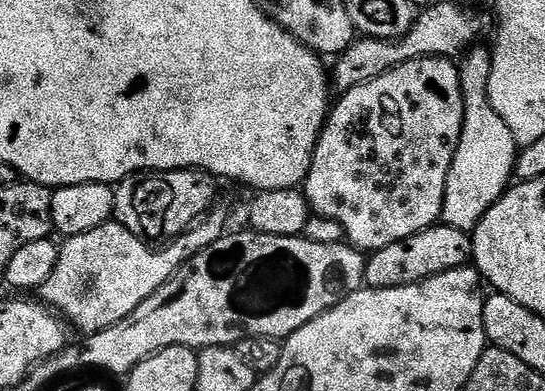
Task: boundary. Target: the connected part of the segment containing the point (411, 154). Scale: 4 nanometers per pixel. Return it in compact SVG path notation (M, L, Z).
M414 59L397 65L389 73L385 73L365 85L357 85L353 89L342 92L338 96L337 102L330 108L327 124L323 127L323 132L320 133L315 146L311 168L307 178L301 184L312 212L321 216L322 219L337 221L337 225L341 225L343 230L344 240L364 253L380 251L385 249L385 245L393 245L393 241L405 241L405 237L413 237L427 227L436 226L443 214L445 181L449 177L449 169L453 165L453 153L457 153L462 128L463 98L461 97L459 68L451 59Z

